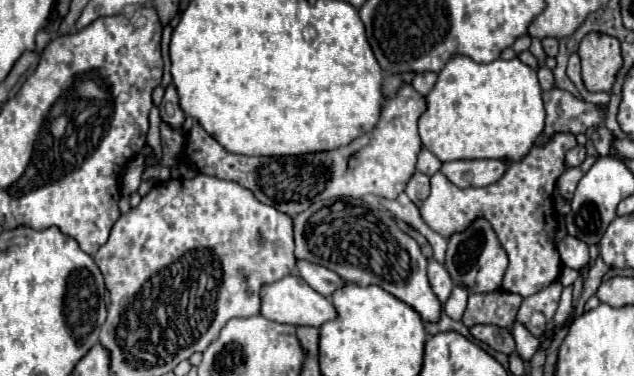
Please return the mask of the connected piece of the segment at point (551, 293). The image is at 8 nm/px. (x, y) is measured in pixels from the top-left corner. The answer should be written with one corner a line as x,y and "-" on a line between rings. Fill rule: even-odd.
553,282
549,284
545,290
529,296
523,300
519,314
517,314
517,322
521,322
531,334
535,336
543,336
545,324
553,318
557,304
559,304
559,296
561,296
561,282
-
535,316
543,316
541,320
535,320

